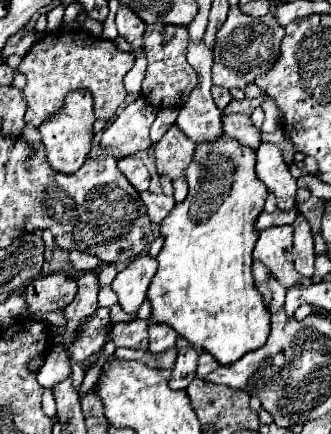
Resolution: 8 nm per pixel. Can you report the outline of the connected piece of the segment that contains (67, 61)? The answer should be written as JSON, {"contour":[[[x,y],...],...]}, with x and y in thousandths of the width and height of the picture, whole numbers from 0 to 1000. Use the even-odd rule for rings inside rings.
{"contour":[[[181,67],[181,76],[133,81],[97,104],[54,154],[54,164],[79,173],[79,200],[66,205],[79,233],[73,279],[103,293],[127,288],[145,270],[187,251],[193,224],[224,205],[278,214],[290,274],[332,279],[381,228],[369,182],[399,159],[399,150],[399,122],[375,122],[350,108],[350,99],[284,85],[254,67]]]}

